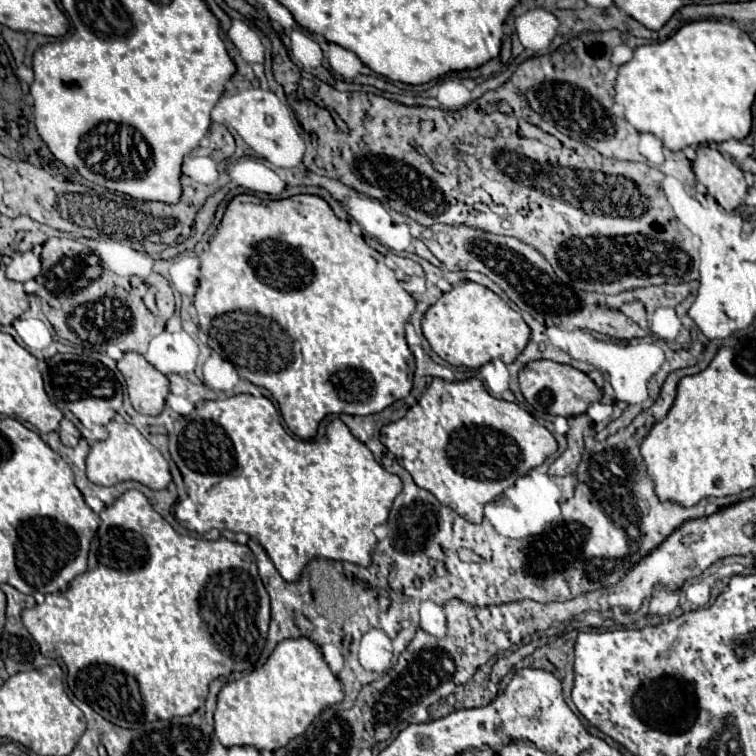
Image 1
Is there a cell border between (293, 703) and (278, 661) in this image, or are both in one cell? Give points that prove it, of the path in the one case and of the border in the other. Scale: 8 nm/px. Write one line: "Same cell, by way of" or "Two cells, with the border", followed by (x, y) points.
Same cell, by way of (278, 679)

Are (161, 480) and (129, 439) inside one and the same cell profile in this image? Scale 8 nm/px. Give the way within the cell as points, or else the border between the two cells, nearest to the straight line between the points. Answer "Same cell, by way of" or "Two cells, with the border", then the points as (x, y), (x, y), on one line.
Same cell, by way of (159, 478), (138, 464)

